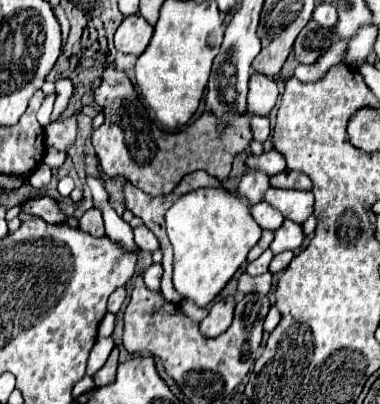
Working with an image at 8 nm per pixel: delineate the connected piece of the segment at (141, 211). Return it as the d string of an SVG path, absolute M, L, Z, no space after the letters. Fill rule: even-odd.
M188 175L180 181L180 185L170 193L170 195L162 195L162 197L150 197L144 191L140 191L134 185L126 185L126 207L144 221L144 225L156 235L160 249L164 253L162 259L162 267L164 267L164 275L160 281L160 291L162 295L172 301L172 303L180 303L182 297L176 293L176 289L172 289L172 247L166 235L166 225L164 225L164 213L174 205L174 201L180 197L180 193L188 191Z

